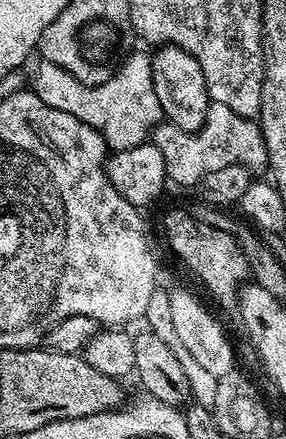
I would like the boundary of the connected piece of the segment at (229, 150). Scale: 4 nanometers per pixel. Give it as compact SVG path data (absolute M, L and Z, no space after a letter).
M209 103L206 122L196 132L161 122L156 125L150 140L162 152L165 174L171 183L199 185L206 174L214 174L214 170L222 170L222 166L237 164L249 170L268 167L268 151L259 123L251 116L234 114L230 106Z

